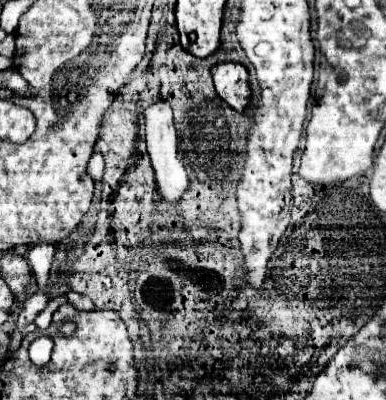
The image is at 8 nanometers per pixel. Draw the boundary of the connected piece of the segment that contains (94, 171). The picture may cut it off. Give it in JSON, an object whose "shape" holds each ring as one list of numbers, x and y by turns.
{"shape":[[94,151,94,155,88,161,88,175,94,181,98,181,98,179,102,179,102,171,104,171,104,159,102,159,100,151]]}

